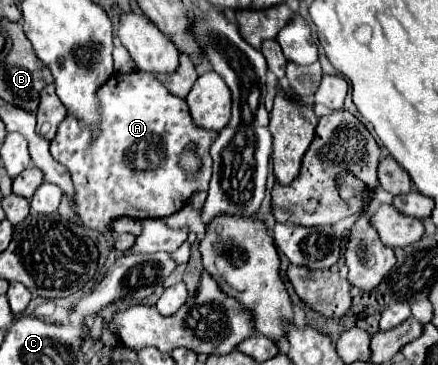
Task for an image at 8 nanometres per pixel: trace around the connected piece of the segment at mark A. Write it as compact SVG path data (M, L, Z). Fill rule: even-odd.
M144 71L112 75L106 81L106 85L100 87L98 99L100 99L100 111L102 111L100 137L92 139L90 129L78 119L72 119L68 115L60 123L56 139L50 143L52 157L58 163L62 163L72 175L72 181L76 187L76 209L86 227L96 229L100 233L110 231L110 223L116 217L132 217L132 213L124 213L124 211L134 211L136 217L132 219L168 217L180 211L192 193L208 191L208 183L212 175L212 159L210 159L208 149L214 143L218 131L204 131L202 127L196 127L192 123L192 115L188 111L186 99L172 95L168 89L162 87L162 83L154 75L144 73ZM194 139L198 139L196 151L200 159L200 169L194 175L188 175L186 169L180 167L180 153Z

